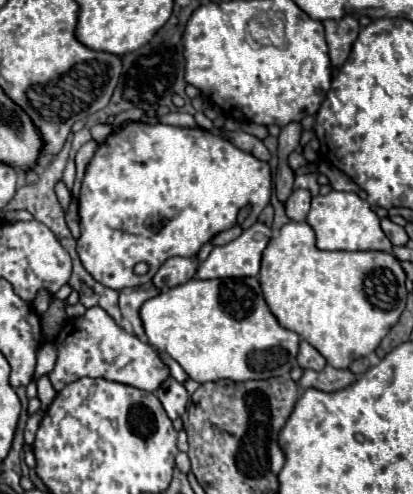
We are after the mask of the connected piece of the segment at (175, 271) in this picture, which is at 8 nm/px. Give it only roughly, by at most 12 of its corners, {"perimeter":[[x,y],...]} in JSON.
{"perimeter":[[172,257],[158,269],[158,289],[182,285],[198,271],[196,257]]}

